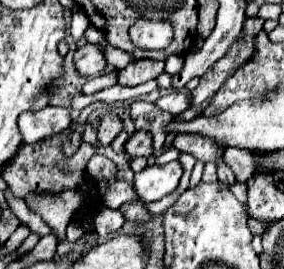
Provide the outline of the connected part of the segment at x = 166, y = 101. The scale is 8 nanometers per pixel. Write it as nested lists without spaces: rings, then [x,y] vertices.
[[[168,92],[168,94],[164,94],[162,98],[158,98],[158,102],[156,102],[156,106],[158,106],[160,110],[170,112],[172,116],[178,116],[178,114],[182,114],[184,110],[188,110],[190,104],[192,104],[192,98],[186,96],[186,94],[182,94],[182,92]]]

